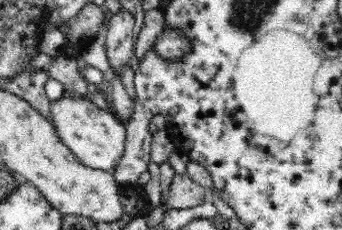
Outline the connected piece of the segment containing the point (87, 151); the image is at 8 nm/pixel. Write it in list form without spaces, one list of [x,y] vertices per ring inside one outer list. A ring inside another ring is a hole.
[[[60,97],[51,101],[50,113],[57,136],[85,166],[112,172],[122,159],[127,140],[121,120],[108,111],[99,109],[89,99]]]

